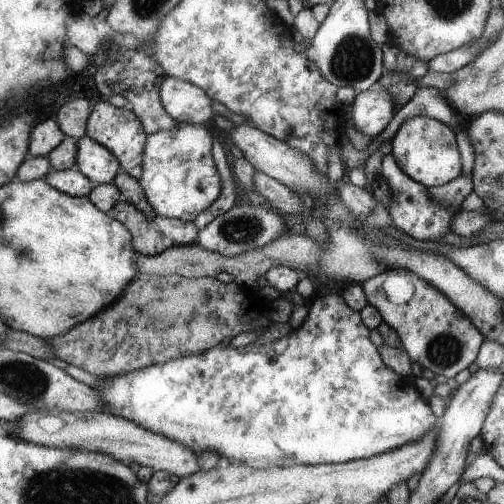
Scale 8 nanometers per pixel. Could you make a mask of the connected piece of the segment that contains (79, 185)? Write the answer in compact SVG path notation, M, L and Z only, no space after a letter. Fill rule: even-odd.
M76 168L63 171L52 169L44 179L48 184L71 197L88 197L89 192L97 187L94 181Z

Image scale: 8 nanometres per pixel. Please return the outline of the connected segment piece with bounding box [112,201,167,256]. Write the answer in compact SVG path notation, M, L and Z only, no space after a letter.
M120 201L112 208L112 212L132 233L133 247L138 254L152 256L167 249L164 246L164 234L154 227L150 228L146 216L138 212L131 203Z

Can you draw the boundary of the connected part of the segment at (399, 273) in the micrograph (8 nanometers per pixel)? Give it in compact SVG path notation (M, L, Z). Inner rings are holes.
M403 268L386 269L384 272L365 280L362 284L368 305L380 312L383 321L391 326L401 338L402 348L408 353L412 362L418 362L430 375L444 374L446 378L455 377L460 371L476 360L480 345L485 336L476 325L450 299L429 281L420 275Z

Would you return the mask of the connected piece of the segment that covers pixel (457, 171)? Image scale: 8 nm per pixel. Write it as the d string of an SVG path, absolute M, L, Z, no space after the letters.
M422 115L412 117L405 120L390 139L391 155L395 156L400 168L410 178L422 183L427 189L442 186L462 175L456 135L454 128L442 121Z

